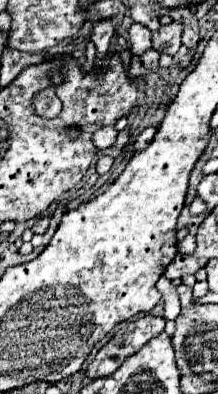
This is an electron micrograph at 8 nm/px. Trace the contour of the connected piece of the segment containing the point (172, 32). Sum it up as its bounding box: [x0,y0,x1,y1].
[152,22,182,56]

